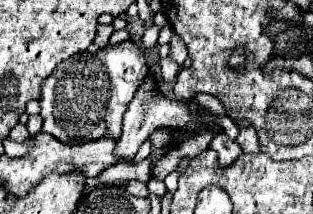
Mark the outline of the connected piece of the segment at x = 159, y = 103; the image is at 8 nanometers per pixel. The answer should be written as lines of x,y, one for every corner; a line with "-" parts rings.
151,69
151,71
149,71
149,77
147,77
147,79
143,81
143,85
137,89
133,101
131,101
129,107
127,107
127,113
125,113
125,117
123,117
123,133
121,133
119,141
117,141
115,155
121,157
123,161
131,163
133,157
135,157
135,153
137,153
137,149
139,149
139,145
141,145
155,129
159,129
159,127
171,127
171,129
183,127
183,125
185,125
187,121
191,121
191,119
195,119
195,117
187,111
185,105
181,105
181,103
177,103
177,101
171,101
171,99
165,97
165,95
159,97
159,93
155,93
155,75
153,75
153,69

